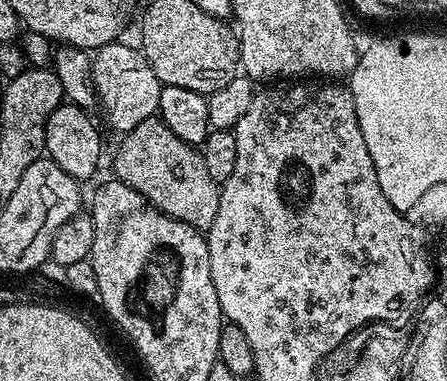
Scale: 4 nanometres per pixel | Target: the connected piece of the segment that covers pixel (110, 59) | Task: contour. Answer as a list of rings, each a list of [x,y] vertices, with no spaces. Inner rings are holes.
[[[113,43],[95,50],[92,78],[99,108],[104,108],[104,117],[108,120],[109,127],[117,129],[117,134],[123,135],[138,127],[138,123],[157,116],[162,86],[140,49],[135,44],[120,44]]]

